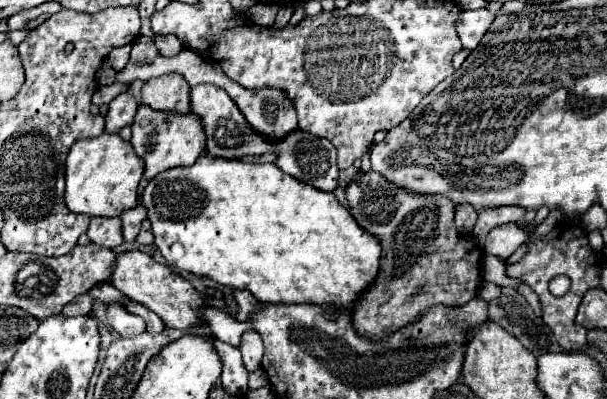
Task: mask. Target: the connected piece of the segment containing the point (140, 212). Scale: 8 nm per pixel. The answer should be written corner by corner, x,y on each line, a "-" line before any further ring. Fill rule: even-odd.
139,202
137,208
123,212
121,214
121,222
123,222
123,236
125,242
133,242
141,230
141,222
147,218
147,208

